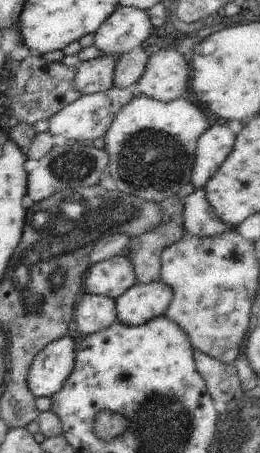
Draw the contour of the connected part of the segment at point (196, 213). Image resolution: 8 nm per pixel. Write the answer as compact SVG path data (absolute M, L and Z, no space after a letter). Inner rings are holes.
M205 189L195 191L183 201L183 227L186 233L200 238L219 237L238 229L225 223L208 202Z

